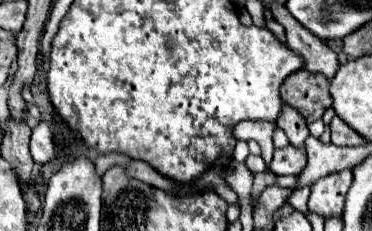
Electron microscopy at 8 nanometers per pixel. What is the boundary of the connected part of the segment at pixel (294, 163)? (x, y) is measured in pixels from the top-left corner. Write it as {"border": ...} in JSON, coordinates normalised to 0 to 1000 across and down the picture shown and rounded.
{"border":[[[772,632],[761,649],[739,649],[734,693],[723,710],[723,727],[745,753],[745,762],[804,762],[809,736],[825,710],[825,675],[815,649]]]}

